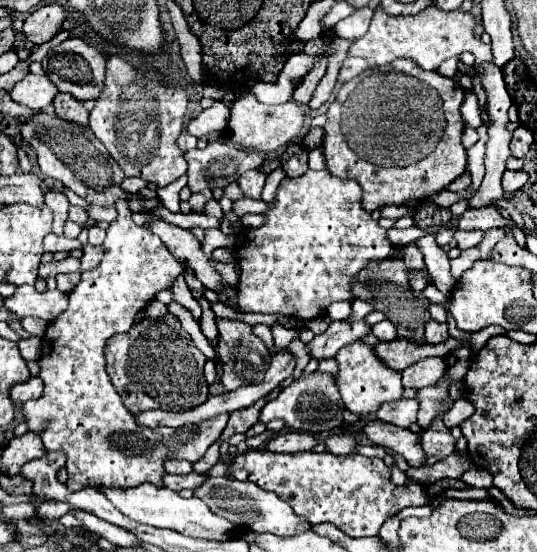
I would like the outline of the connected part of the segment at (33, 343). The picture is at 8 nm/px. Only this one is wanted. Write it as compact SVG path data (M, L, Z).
M39 337L21 339L19 349L21 349L21 357L25 361L37 361L41 357L41 339Z

